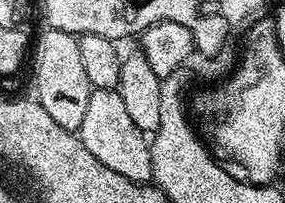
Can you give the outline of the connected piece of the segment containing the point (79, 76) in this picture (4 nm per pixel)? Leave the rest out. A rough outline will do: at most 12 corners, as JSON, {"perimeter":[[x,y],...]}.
{"perimeter":[[45,29],[31,47],[38,103],[85,127],[95,88],[76,35]]}

